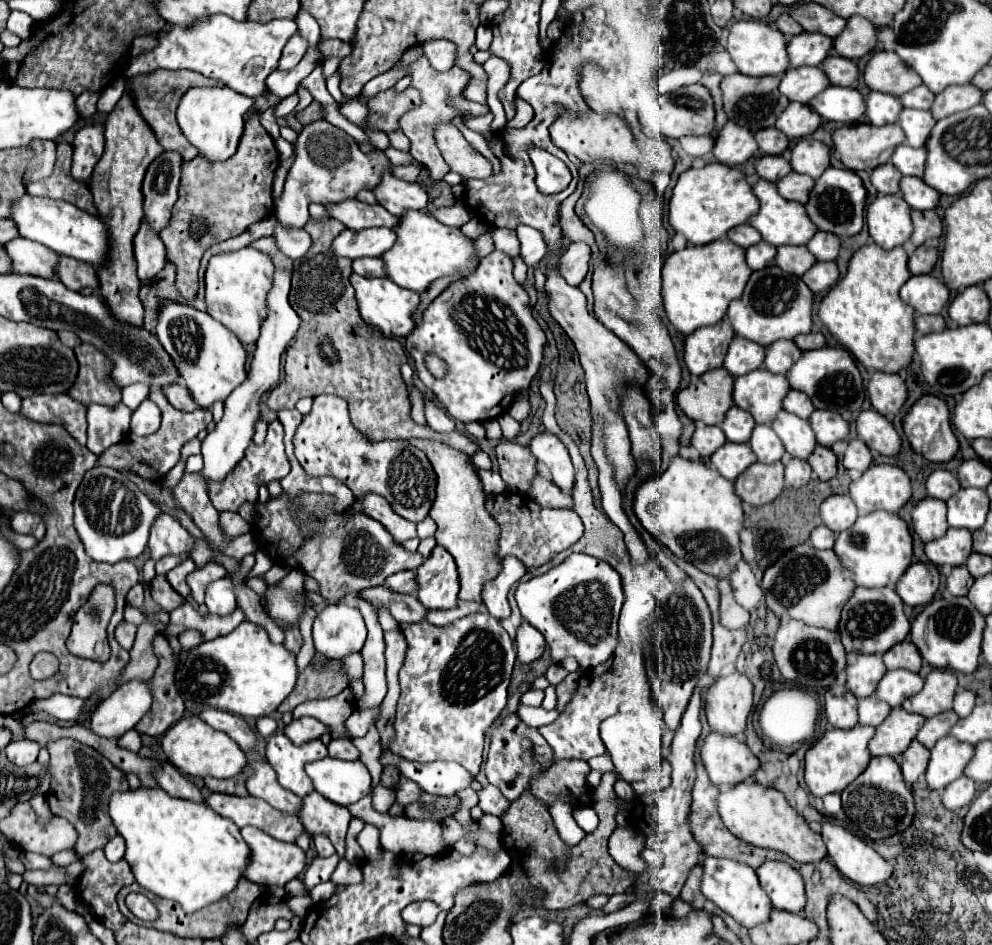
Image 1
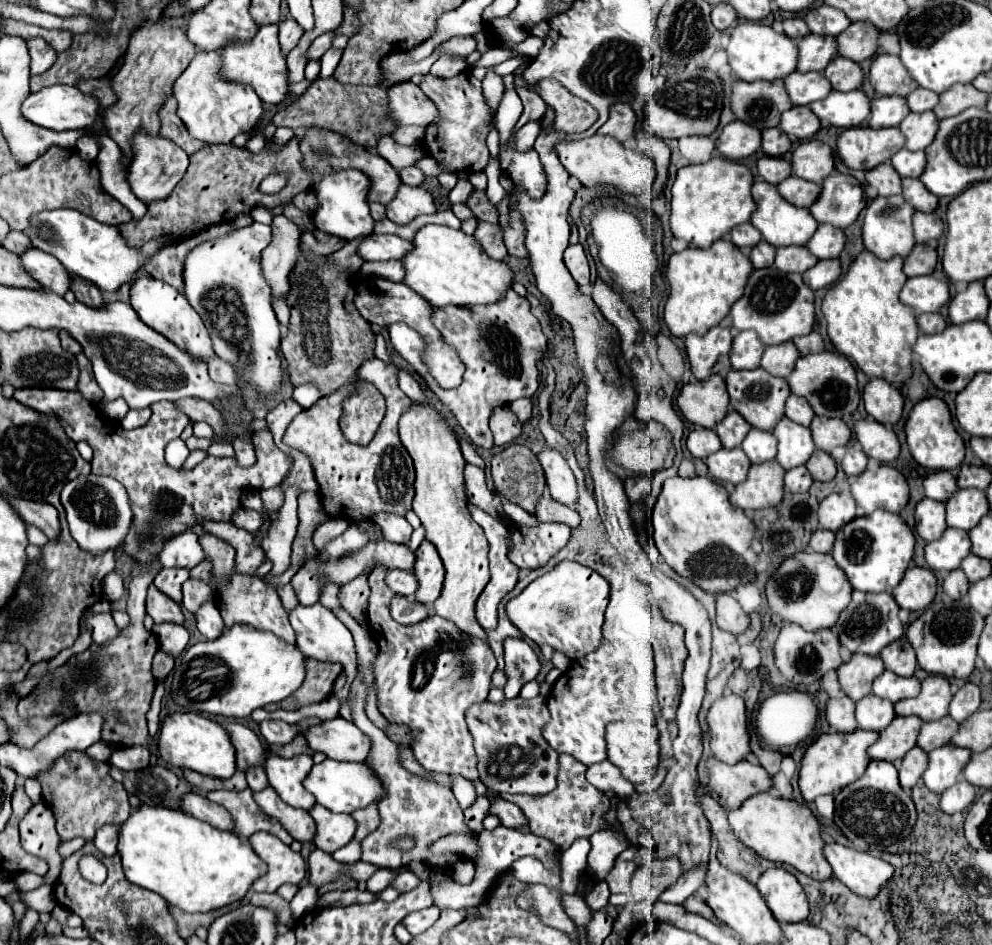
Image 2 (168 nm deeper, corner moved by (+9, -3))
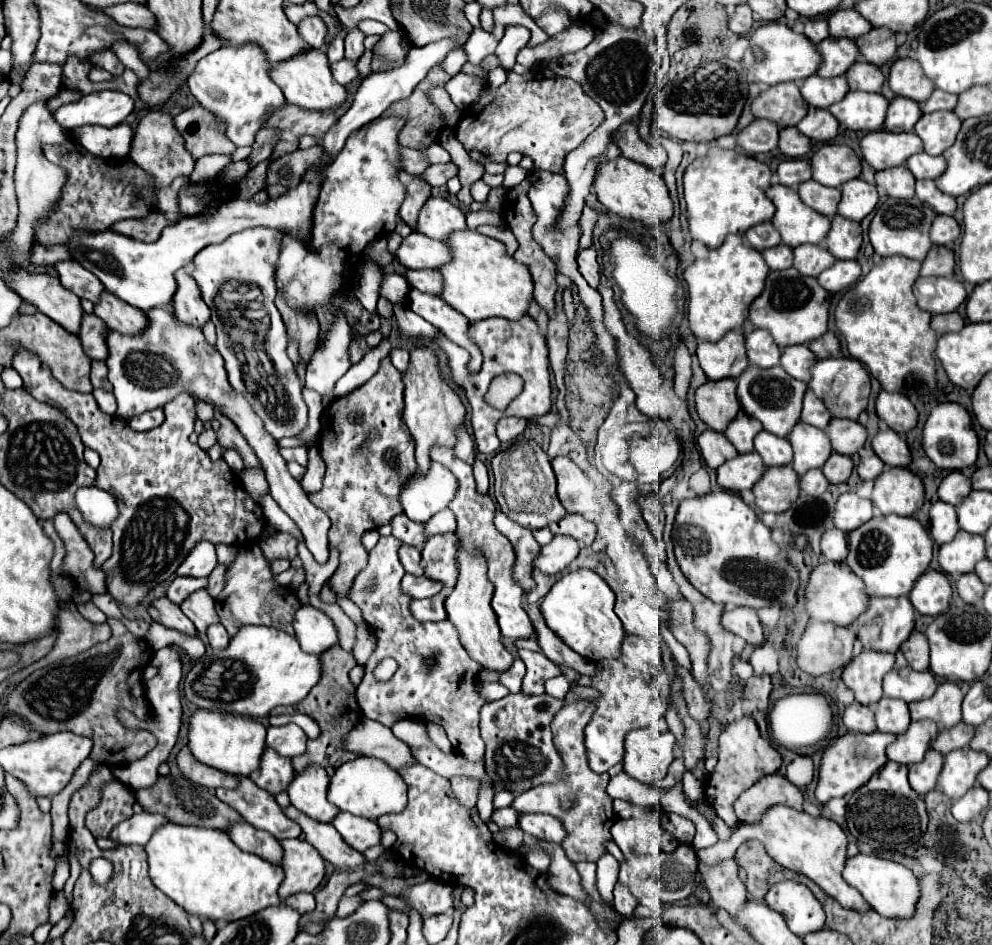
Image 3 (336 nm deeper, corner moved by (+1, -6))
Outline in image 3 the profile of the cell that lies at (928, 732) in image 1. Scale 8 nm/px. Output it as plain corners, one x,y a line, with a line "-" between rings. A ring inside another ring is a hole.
957,723
955,727
949,727
949,729
941,729
937,739
933,741
933,749
939,751
939,753
949,753
949,751
955,751
955,749
961,749
961,747
967,747
971,737
975,733
975,727
967,725
967,723

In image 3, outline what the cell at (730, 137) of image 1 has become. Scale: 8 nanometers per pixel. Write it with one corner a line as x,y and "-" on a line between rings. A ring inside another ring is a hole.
755,119
751,125
737,133
737,147
741,147
741,151
745,151
747,155
769,153
777,147
777,139
779,127
773,121

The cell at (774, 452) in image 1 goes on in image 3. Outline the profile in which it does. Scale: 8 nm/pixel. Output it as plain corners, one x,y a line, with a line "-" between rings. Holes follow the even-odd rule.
761,431
755,437
755,451
761,455
765,467
787,465
793,459
793,449
789,447
789,441
783,437
771,435
769,431

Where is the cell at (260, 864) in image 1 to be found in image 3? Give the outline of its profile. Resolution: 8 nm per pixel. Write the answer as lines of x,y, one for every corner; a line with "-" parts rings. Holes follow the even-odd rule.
281,839
279,845
283,849
281,867
285,873
285,879
279,887
279,897
285,901
293,893
315,891
325,877
323,857
301,839

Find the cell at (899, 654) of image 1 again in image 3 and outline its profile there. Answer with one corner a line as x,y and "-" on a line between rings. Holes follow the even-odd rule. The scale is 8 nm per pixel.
913,631
905,643
901,643
901,653
915,671
929,669
929,645
923,633

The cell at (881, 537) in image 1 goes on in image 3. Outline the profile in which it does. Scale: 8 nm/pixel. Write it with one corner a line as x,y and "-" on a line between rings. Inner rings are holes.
879,515
869,519
847,535
849,555
845,563
857,577
863,579
869,597
901,597
909,595
913,583
927,569
931,561
933,541
929,539
923,525
913,517

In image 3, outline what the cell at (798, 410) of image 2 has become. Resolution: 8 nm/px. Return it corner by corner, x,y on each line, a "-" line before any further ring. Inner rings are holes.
807,391
805,393
805,399
803,399
803,411
801,411
801,421
817,427
817,429
827,429
829,421
831,421
831,415
829,411
825,411
825,405
821,403
821,399
817,399
813,395
813,391

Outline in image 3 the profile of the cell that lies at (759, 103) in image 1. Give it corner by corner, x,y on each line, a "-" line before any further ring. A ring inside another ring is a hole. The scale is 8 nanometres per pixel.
779,83
767,87
767,91
761,91
751,103
751,111
757,119
769,119
779,127
781,119
783,127
797,125
807,109
809,105
801,97
797,83

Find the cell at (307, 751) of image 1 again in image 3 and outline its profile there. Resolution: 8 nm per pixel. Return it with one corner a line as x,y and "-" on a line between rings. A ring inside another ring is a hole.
309,765
305,771
295,773
293,781
287,787
287,795
291,805
309,815
315,821
331,823
339,809
327,801
327,785
329,775
323,767

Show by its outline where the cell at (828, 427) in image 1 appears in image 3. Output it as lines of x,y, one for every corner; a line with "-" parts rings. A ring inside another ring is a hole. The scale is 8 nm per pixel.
831,419
827,427
827,435
831,439
833,451
841,455
857,453
867,439
865,427
851,419

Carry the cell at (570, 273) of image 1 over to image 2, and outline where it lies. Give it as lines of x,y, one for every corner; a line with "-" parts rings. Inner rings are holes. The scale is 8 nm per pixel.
573,244
565,250
565,266
569,268
573,280
579,286
589,284
589,262
587,262
587,256
585,256
581,244

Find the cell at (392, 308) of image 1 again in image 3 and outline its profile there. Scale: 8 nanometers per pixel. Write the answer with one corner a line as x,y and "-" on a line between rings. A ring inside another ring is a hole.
417,289
409,291
409,307
417,315
421,315
425,321
429,321
437,329
441,329
453,343
457,343
459,347
463,347
471,353
471,359
467,363
469,373
475,373
481,369
481,351
467,337
469,321
459,311
455,311
453,307
443,303
443,299
439,295
425,295

